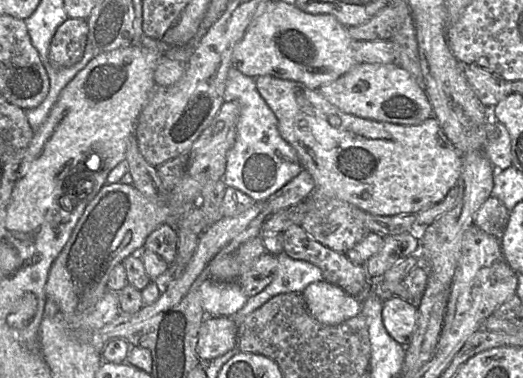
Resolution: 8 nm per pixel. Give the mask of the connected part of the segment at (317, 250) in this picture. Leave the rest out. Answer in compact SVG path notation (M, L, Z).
M299 225L290 226L283 232L283 251L292 259L314 264L321 270L323 280L337 285L353 297L359 296L370 281L363 266L352 263L345 254L320 244Z

